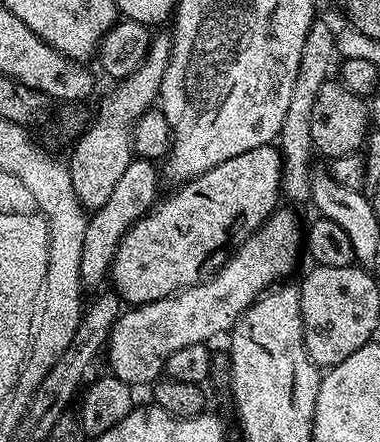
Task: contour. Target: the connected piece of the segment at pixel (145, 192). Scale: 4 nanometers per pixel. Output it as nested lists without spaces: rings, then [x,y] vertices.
[[[131,159],[124,176],[116,183],[112,195],[105,201],[104,207],[89,214],[84,231],[84,247],[80,251],[80,279],[83,286],[98,285],[109,278],[110,268],[118,250],[120,239],[130,230],[130,226],[145,217],[159,200],[158,168],[153,161]]]

